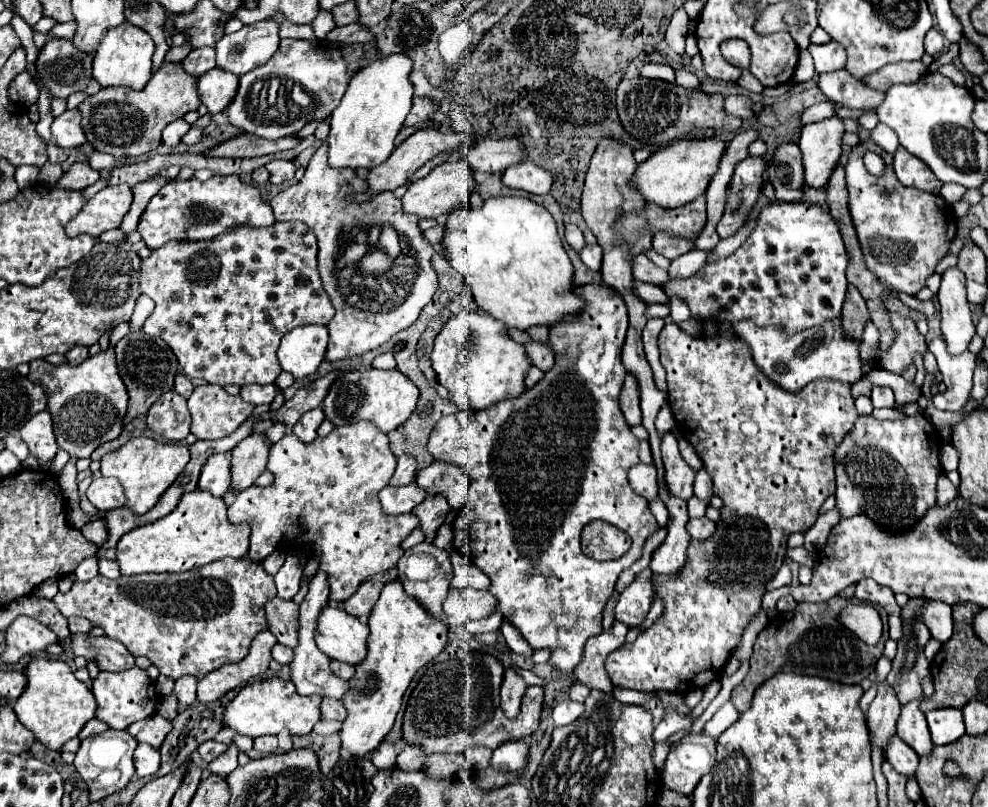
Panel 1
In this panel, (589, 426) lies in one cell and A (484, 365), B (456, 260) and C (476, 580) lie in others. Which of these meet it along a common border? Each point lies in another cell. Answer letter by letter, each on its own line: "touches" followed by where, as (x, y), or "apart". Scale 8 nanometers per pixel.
A: touches (492, 404)
B: touches (576, 314)
C: touches (481, 570)

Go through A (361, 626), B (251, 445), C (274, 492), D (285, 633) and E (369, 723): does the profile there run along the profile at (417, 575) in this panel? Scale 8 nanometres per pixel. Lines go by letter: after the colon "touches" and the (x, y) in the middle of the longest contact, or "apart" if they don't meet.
A: apart
B: apart
C: touches (398, 558)
D: apart
E: touches (419, 603)

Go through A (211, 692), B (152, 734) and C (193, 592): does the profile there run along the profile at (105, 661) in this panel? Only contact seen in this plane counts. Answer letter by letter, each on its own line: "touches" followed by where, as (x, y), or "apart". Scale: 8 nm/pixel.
A: apart
B: apart
C: touches (122, 645)

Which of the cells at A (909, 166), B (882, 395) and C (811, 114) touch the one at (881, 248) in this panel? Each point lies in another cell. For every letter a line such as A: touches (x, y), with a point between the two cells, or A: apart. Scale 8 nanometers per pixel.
A: touches (907, 185)
B: apart
C: apart

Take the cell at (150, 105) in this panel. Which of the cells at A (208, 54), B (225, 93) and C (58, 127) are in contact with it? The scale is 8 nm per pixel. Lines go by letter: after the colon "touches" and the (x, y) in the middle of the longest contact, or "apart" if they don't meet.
A: touches (186, 71)
B: touches (197, 91)
C: touches (81, 125)

